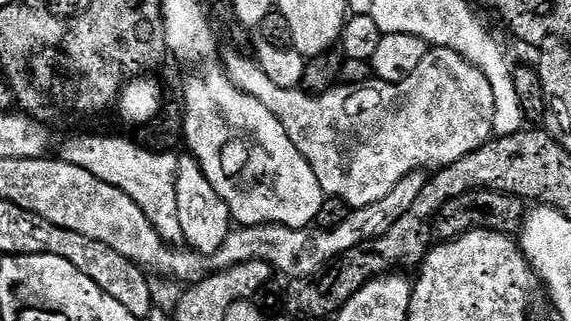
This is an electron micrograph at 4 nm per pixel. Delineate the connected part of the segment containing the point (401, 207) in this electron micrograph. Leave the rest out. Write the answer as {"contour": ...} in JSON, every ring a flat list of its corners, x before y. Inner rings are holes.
{"contour":[[419,172,405,176,405,180,401,180,401,184,397,184,393,188,393,192,389,192,389,196,385,196,385,200,377,200,377,204,369,204,360,210,352,209,345,224,341,224,341,228,294,230,288,226,272,226,270,224,239,226,232,229,225,244,215,254,210,255,210,269,212,271,225,270,233,268,237,264,245,264,249,260,261,260,268,262,272,271,279,273,280,270,281,273,287,274,288,279,308,278,310,274,319,273,327,263,334,262,339,255,349,252,365,242,374,242,385,232,389,232,389,228,393,228,393,224,397,224,397,220,401,220,401,216,405,216,405,212,409,212,409,208,413,208,413,200,417,200,417,196,421,196,424,181,424,175]]}

